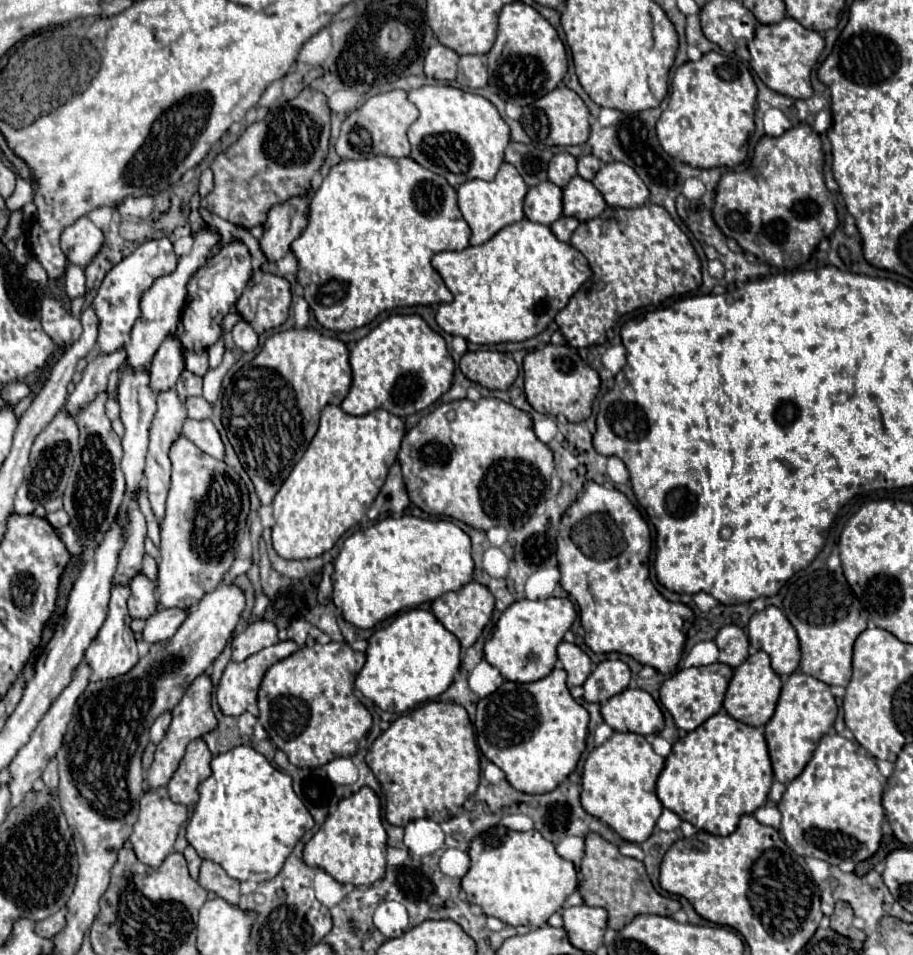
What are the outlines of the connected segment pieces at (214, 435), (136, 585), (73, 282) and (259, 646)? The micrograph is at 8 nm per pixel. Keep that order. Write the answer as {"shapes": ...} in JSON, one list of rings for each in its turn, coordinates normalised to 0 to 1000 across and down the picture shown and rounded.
{"shapes":[[[[204,439],[199,455],[204,455],[204,460],[208,460],[217,470],[232,476],[234,481],[245,479],[245,464],[230,439],[223,439],[223,441]]],[[[151,600],[142,608],[142,627],[140,627],[140,642],[145,648],[162,648],[171,642],[171,625],[169,625],[169,608]]],[[[74,275],[74,280],[72,280],[72,305],[74,305],[74,311],[81,313],[85,309],[92,309],[92,296],[94,296],[92,282],[81,277],[81,275]]],[[[280,650],[272,654],[263,665],[254,669],[254,692],[263,694],[274,686],[302,675],[304,673],[304,659],[296,650]]]]}

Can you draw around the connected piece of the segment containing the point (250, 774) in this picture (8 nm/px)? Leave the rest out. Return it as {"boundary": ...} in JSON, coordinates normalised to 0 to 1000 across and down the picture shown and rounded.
{"boundary":[[[263,780],[232,795],[232,812],[217,822],[219,837],[204,866],[204,879],[221,899],[230,899],[261,923],[287,925],[298,920],[320,893],[329,876],[344,866],[344,858],[335,843],[324,835],[318,812],[300,805],[289,791],[276,782]]]}

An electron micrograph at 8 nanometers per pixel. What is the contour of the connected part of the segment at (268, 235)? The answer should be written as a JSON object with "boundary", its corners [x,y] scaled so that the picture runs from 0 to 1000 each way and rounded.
{"boundary":[[[320,206],[294,221],[289,246],[285,250],[285,259],[294,273],[302,275],[318,263],[318,254],[335,238],[335,221],[337,215],[333,206]]]}

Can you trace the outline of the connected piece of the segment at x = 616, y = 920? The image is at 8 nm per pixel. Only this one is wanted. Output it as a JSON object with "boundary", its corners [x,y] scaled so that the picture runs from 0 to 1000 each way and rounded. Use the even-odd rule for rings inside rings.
{"boundary":[[[646,872],[642,874],[642,893],[635,904],[637,925],[633,929],[637,941],[646,950],[659,950],[666,954],[666,971],[679,975],[686,966],[690,966],[697,958],[716,956],[716,958],[738,958],[745,952],[743,941],[725,939],[714,929],[705,904],[699,899],[683,897],[675,885],[662,881],[657,874]]]}

